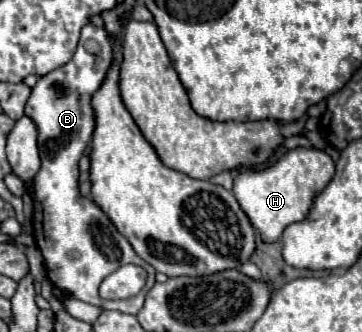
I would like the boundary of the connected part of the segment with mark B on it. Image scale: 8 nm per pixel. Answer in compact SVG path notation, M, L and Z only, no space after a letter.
M87 24L81 30L79 46L73 58L63 68L41 76L31 90L25 114L37 124L41 154L41 170L33 178L33 238L45 258L45 270L51 284L71 298L101 308L105 308L105 302L99 298L101 282L119 266L141 266L147 272L145 288L133 298L115 302L115 308L127 314L137 314L143 308L149 288L153 288L155 284L155 268L135 254L127 238L117 232L113 222L93 200L79 194L77 186L77 162L89 146L91 132L95 128L89 100L91 94L103 84L105 74L111 66L111 58L113 44L107 32L103 28Z

